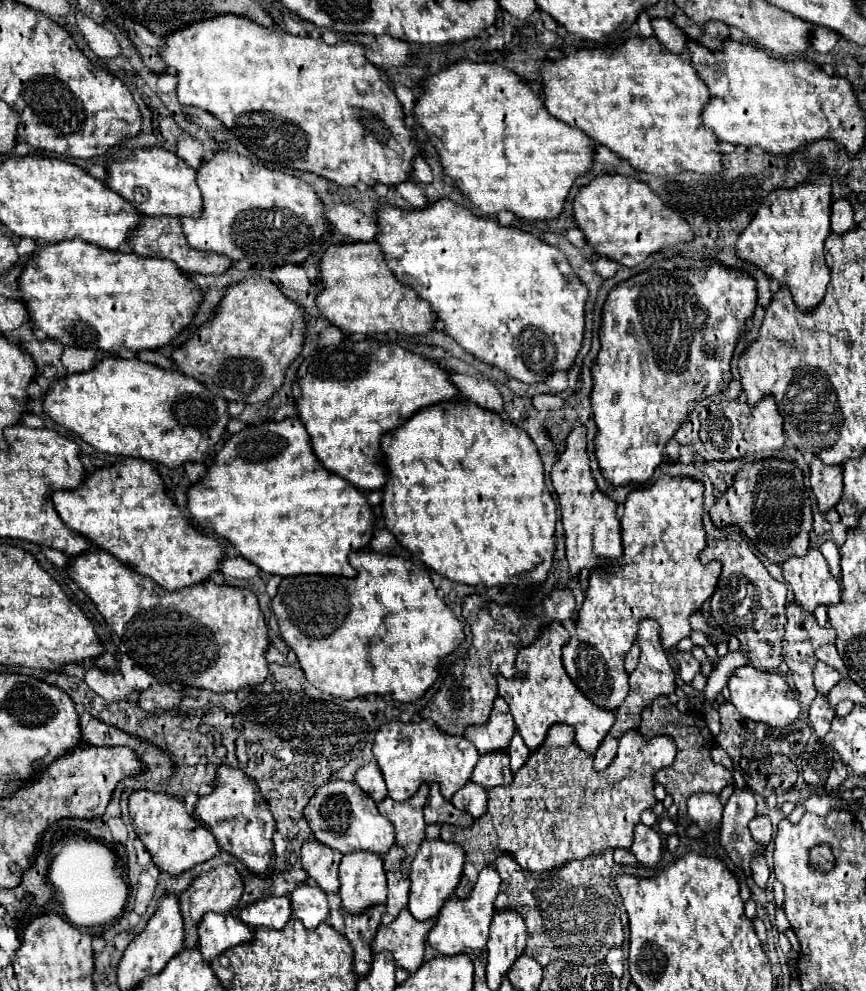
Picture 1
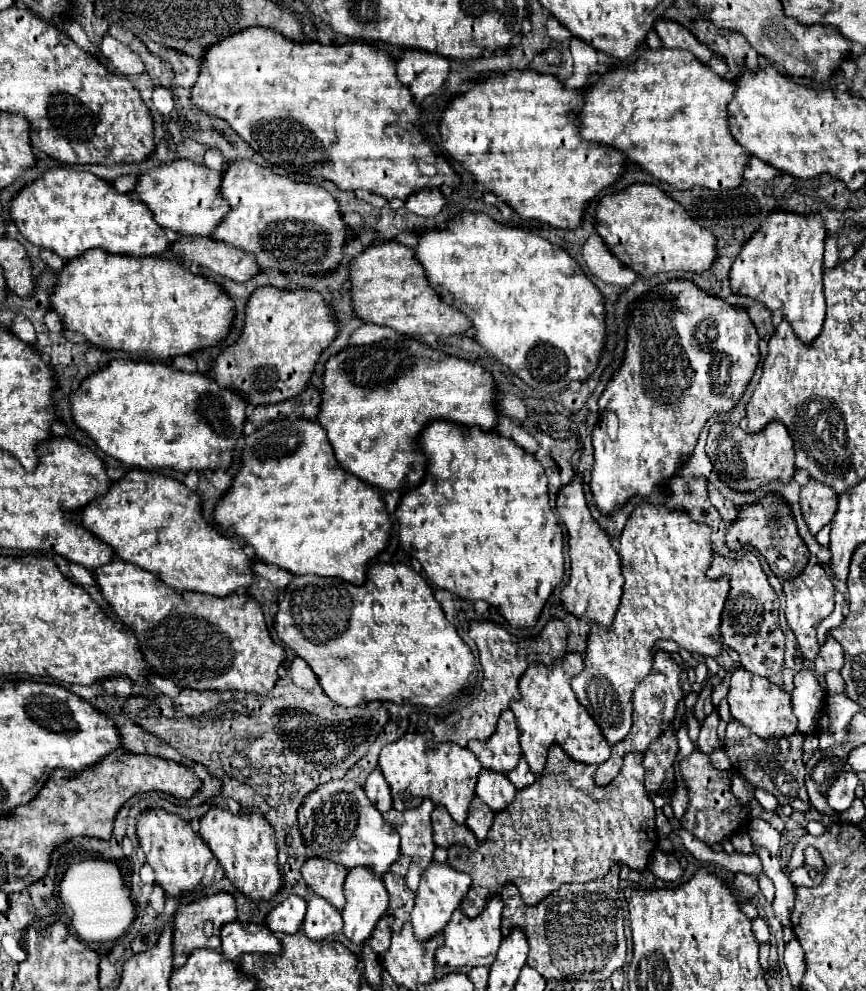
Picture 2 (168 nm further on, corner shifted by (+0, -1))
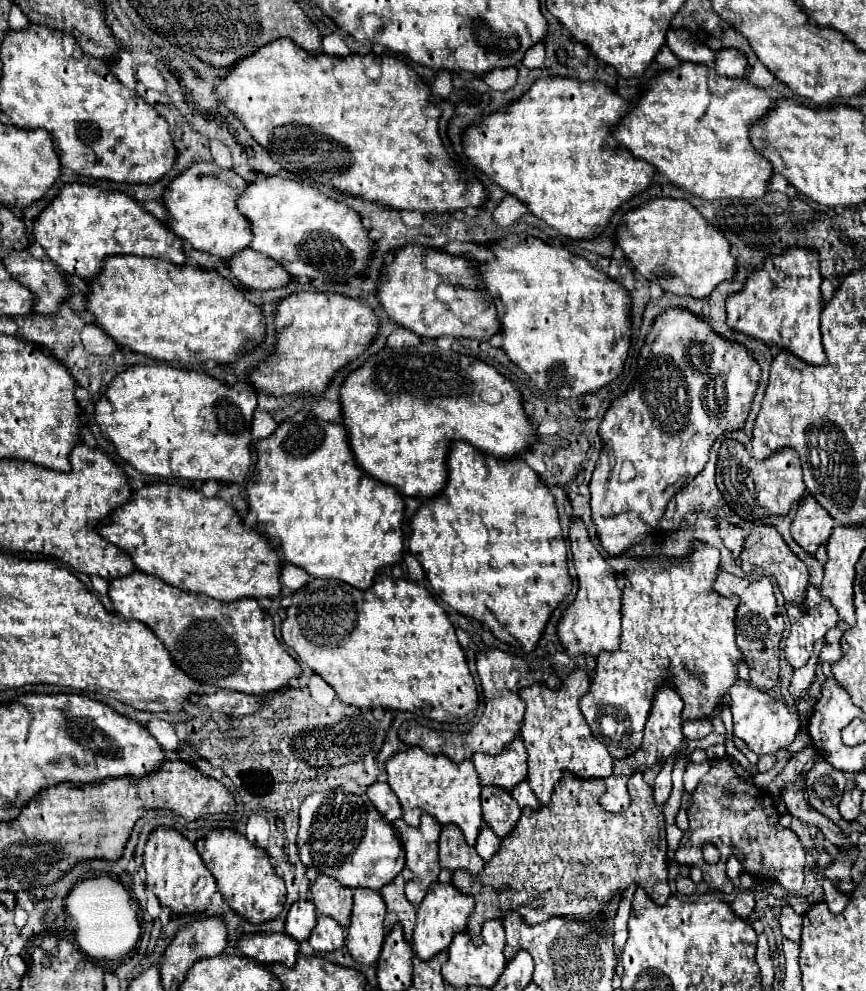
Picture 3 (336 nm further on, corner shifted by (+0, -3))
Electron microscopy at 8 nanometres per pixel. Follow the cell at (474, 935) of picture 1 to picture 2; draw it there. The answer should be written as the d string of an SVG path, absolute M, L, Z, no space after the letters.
M491 897L487 903L487 911L483 911L479 917L469 919L465 917L459 909L453 913L447 929L443 931L445 935L445 945L437 949L435 959L439 965L459 969L459 967L477 967L477 965L491 965L497 957L499 945L501 945L501 911L503 911L503 901L499 897Z

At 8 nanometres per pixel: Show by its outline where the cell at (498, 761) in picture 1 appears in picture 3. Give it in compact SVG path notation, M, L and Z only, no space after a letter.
M483 787L481 807L485 823L499 837L505 837L515 827L521 815L521 807L515 803L515 799L511 799L511 793L503 791L501 787Z

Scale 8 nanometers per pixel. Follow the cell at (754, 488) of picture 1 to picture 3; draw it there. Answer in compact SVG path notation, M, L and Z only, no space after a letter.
M763 525L763 527L755 527L743 545L743 551L739 555L741 559L741 567L747 573L755 573L755 571L767 571L769 575L773 575L777 579L777 585L783 593L783 597L791 603L803 603L805 599L805 589L809 585L809 573L805 563L789 549L789 545L783 541L783 537L779 535L779 531L773 525Z

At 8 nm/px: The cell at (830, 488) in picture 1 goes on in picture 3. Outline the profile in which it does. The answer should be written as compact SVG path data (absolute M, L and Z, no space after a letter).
M805 495L793 515L793 525L791 525L791 535L793 539L807 551L815 553L821 543L825 543L835 527L835 521L815 499Z

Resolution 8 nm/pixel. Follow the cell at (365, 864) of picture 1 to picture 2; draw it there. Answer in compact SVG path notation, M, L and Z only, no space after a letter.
M351 869L345 881L345 897L343 933L351 943L363 945L387 911L389 899L383 879L369 869Z

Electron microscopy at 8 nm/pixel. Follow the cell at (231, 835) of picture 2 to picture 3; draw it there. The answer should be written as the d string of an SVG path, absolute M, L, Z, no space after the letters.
M211 829L205 835L203 863L215 875L217 887L223 899L229 903L229 907L235 909L239 915L243 915L247 921L263 923L275 919L283 911L285 903L283 879L275 873L269 853L249 843L243 833L235 829Z

